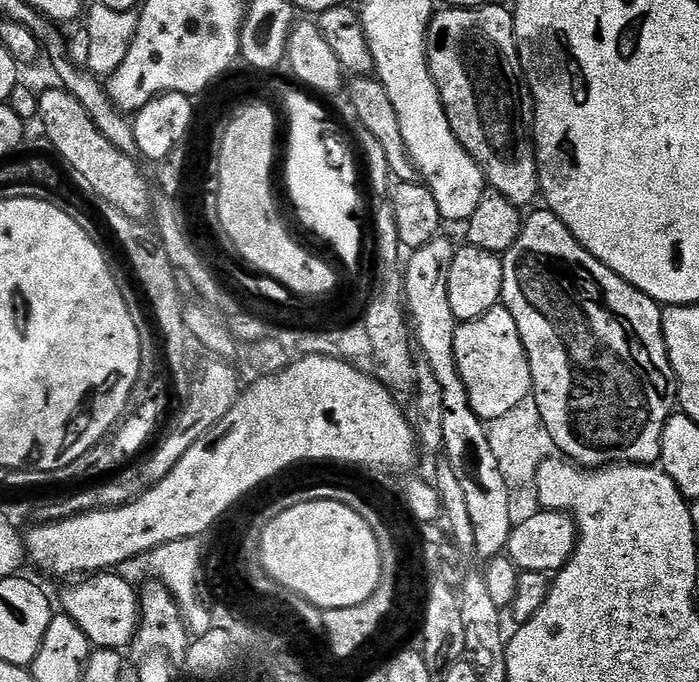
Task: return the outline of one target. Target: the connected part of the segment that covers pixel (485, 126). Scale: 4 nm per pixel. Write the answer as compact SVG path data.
M493 2L481 8L453 8L445 6L433 15L428 27L428 65L438 86L446 118L462 142L462 146L478 162L489 189L502 193L517 206L532 204L540 196L540 179L536 161L536 141L532 130L532 93L524 78L524 67L516 45L516 17Z

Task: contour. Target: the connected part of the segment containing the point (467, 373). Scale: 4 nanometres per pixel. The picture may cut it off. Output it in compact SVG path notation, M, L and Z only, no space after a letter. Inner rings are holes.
M497 306L477 320L463 321L456 329L454 354L470 406L480 420L487 422L502 418L530 395L530 362L518 334L518 322L514 322L514 314L510 314L508 308Z

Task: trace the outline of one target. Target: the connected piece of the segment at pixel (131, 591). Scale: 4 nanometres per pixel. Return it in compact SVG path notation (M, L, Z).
M92 574L87 578L77 579L64 592L63 615L74 618L88 641L96 648L114 648L124 650L131 645L136 637L136 630L140 622L140 598L137 589L130 582L124 582L117 574Z

